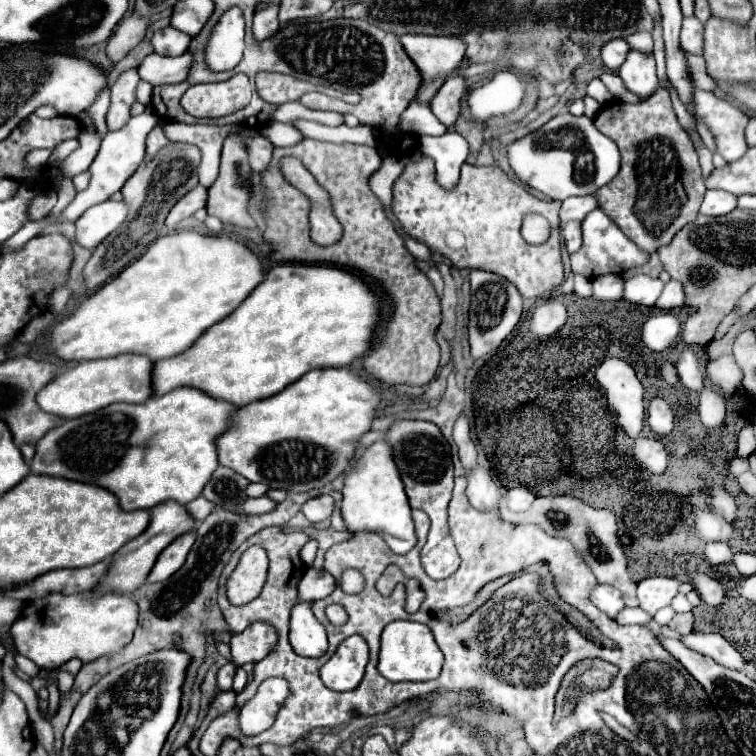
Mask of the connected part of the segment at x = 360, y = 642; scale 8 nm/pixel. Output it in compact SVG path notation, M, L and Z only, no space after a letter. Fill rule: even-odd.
M351 636L319 670L319 676L329 690L353 690L363 678L367 660L369 660L367 642L361 636Z

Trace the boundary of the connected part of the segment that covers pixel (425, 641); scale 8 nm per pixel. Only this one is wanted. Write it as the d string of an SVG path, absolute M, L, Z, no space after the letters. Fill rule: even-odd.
M393 620L381 634L379 672L391 682L428 681L439 676L443 666L443 652L433 640L431 630L425 624L411 620Z

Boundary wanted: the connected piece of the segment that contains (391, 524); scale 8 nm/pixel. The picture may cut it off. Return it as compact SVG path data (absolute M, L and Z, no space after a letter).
M389 442L371 444L361 454L355 468L347 474L345 486L343 486L341 514L343 514L343 520L347 522L349 532L361 532L361 530L379 532L388 537L387 545L396 554L406 554L411 550L411 546L417 544L411 508L407 502L407 494L403 490L399 468L393 460L393 448Z

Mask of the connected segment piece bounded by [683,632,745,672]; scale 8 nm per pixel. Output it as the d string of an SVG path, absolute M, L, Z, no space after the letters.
M691 632L683 636L683 644L711 656L717 664L733 670L745 670L745 658L733 648L729 640L725 640L721 634L701 634L701 632Z

